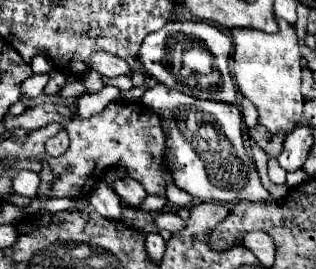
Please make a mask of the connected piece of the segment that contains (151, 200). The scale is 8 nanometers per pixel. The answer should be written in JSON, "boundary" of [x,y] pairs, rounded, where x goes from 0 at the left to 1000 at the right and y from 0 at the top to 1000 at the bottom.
{"boundary":[[[468,725],[456,740],[456,762],[443,762],[443,777],[456,784],[506,784],[525,762],[525,732],[494,732],[494,725]]]}

